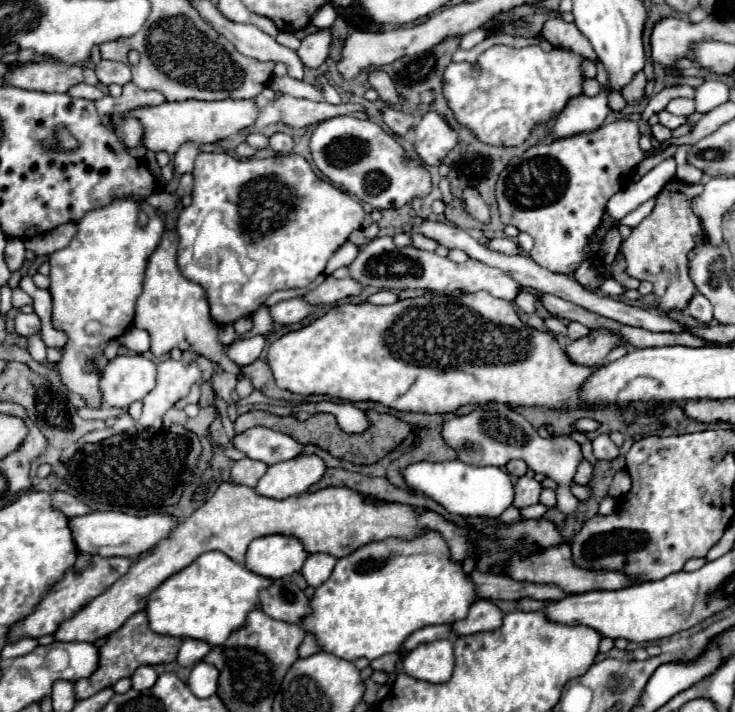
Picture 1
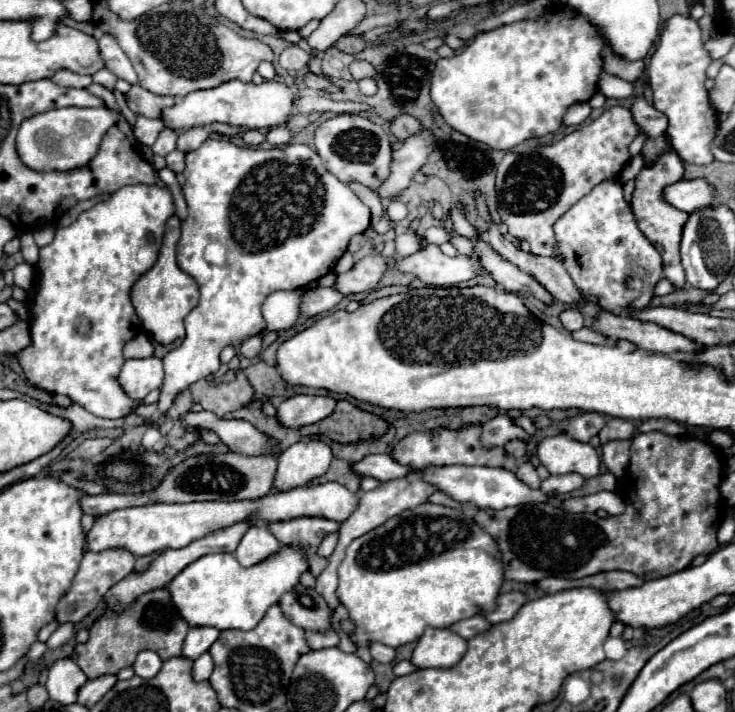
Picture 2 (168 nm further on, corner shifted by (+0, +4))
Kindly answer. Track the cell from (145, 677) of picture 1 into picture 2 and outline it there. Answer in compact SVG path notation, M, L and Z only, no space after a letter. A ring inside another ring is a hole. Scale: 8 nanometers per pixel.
M152 650L140 652L138 658L136 658L136 662L134 662L134 672L136 672L136 676L146 678L146 680L148 680L148 678L154 678L160 668L162 668L162 660L160 660L160 656L158 656L156 652L152 652Z

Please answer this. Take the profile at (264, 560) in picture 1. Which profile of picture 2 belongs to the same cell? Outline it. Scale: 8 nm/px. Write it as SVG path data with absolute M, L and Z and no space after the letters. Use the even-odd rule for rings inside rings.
M252 526L236 548L236 560L242 566L254 566L268 556L274 556L278 550L280 542L268 532L266 526Z

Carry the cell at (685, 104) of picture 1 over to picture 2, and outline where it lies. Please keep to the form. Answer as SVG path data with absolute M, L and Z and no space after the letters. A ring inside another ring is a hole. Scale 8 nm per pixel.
M672 16L666 20L656 52L648 66L650 88L654 92L654 106L670 120L668 134L678 156L688 164L710 164L710 142L718 130L716 110L708 104L708 90L704 88L706 68L712 60L702 46L702 30L690 16Z

